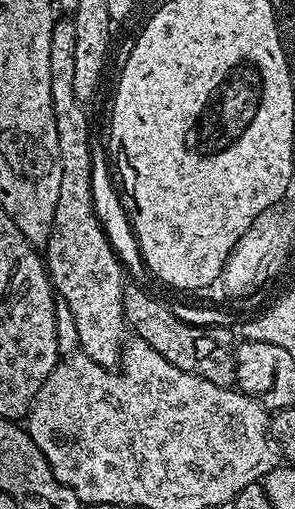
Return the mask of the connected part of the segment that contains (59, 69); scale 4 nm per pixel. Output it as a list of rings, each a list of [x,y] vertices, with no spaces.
[[[72,18],[57,19],[54,30],[52,31],[52,41],[50,42],[50,102],[54,106],[54,126],[58,126],[58,154],[62,158],[62,187],[58,189],[58,206],[54,210],[54,222],[52,223],[52,233],[48,235],[46,245],[46,267],[48,270],[48,279],[52,282],[55,295],[59,297],[68,307],[68,312],[72,315],[72,324],[76,327],[76,340],[80,343],[79,351],[88,356],[94,362],[98,362],[102,367],[109,370],[115,369],[119,365],[121,355],[126,343],[126,321],[124,318],[124,272],[120,269],[120,264],[116,261],[116,252],[112,249],[112,244],[108,241],[108,236],[104,233],[104,228],[100,225],[100,220],[96,217],[96,192],[92,189],[92,140],[88,137],[88,112],[85,105],[74,94],[74,46],[78,42],[78,32],[76,30],[76,21]]]

